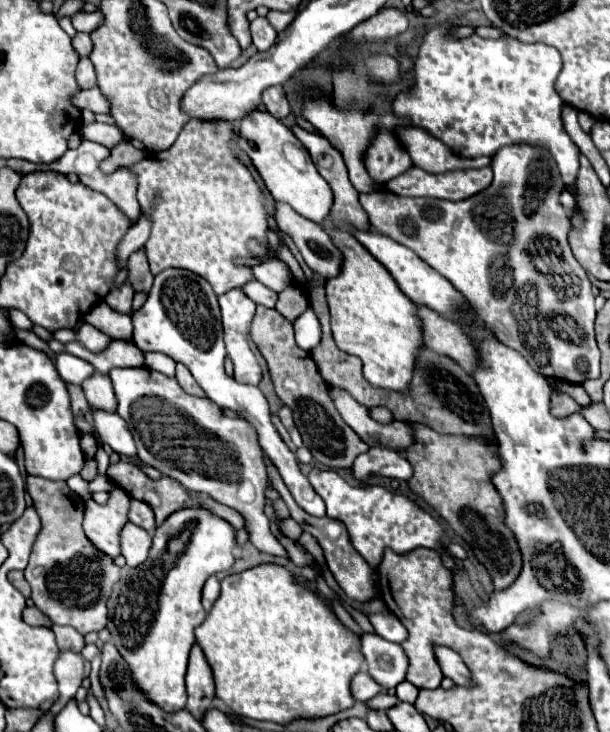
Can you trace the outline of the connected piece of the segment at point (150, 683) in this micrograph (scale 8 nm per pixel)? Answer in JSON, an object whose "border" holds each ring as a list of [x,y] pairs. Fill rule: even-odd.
{"border":[[[201,506],[181,508],[179,512],[173,512],[155,530],[149,558],[137,568],[129,568],[125,572],[121,582],[115,584],[115,592],[107,602],[109,608],[107,630],[111,632],[113,644],[127,660],[139,688],[143,688],[143,692],[147,692],[147,696],[151,696],[151,700],[155,700],[155,704],[163,706],[165,710],[171,712],[179,710],[187,702],[185,690],[187,658],[191,646],[195,644],[195,628],[205,620],[205,612],[201,606],[201,590],[209,576],[229,570],[235,564],[235,552],[237,552],[235,528],[227,520],[215,516],[213,512]]]}

